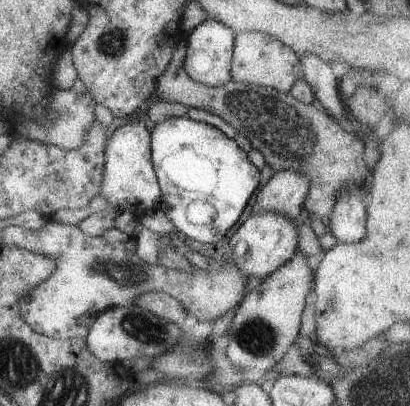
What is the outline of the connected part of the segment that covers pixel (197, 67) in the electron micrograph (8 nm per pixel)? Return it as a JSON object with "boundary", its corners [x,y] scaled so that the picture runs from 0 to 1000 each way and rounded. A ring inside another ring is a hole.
{"boundary":[[[505,44],[488,54],[454,89],[449,170],[476,202],[527,214],[549,207],[561,192],[561,153],[571,79],[529,52]]]}

